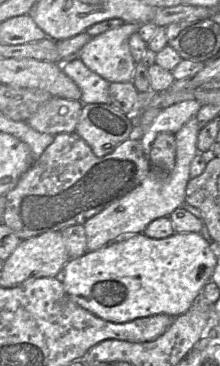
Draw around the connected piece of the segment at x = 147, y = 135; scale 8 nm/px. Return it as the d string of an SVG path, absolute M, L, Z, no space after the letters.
M185 100L163 109L140 139L145 156L148 158L159 133L176 134L189 119L196 116L201 107L196 100Z

